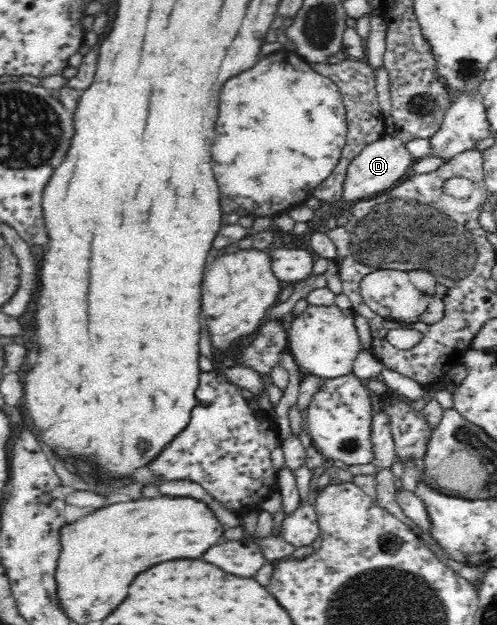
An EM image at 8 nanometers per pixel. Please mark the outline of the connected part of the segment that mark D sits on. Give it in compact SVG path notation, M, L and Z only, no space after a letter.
M384 132L379 140L368 144L350 162L343 184L342 197L347 201L357 201L377 195L386 188L391 188L405 175L409 166L413 164L413 158L405 141L396 134L389 135Z

